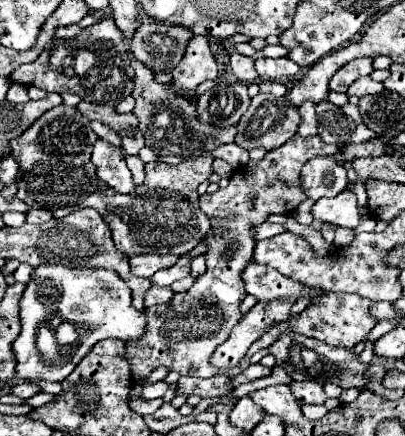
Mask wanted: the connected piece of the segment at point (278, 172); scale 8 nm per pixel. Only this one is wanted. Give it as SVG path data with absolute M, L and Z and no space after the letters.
M319 136L311 138L291 138L273 152L267 152L257 166L243 166L229 180L227 188L219 188L215 194L203 194L199 198L207 218L219 220L219 226L229 226L227 234L211 238L207 242L207 272L201 274L195 284L183 292L175 294L167 304L153 306L145 310L147 314L147 334L139 346L127 348L127 358L131 362L131 374L135 378L149 376L153 370L167 366L181 376L211 378L221 370L209 364L213 350L219 342L225 342L231 330L243 318L239 304L243 302L245 290L241 282L241 272L247 260L253 256L255 240L251 238L251 226L263 222L269 214L291 214L307 198L301 188L301 168L307 160L321 154L337 154L339 146L325 144Z

